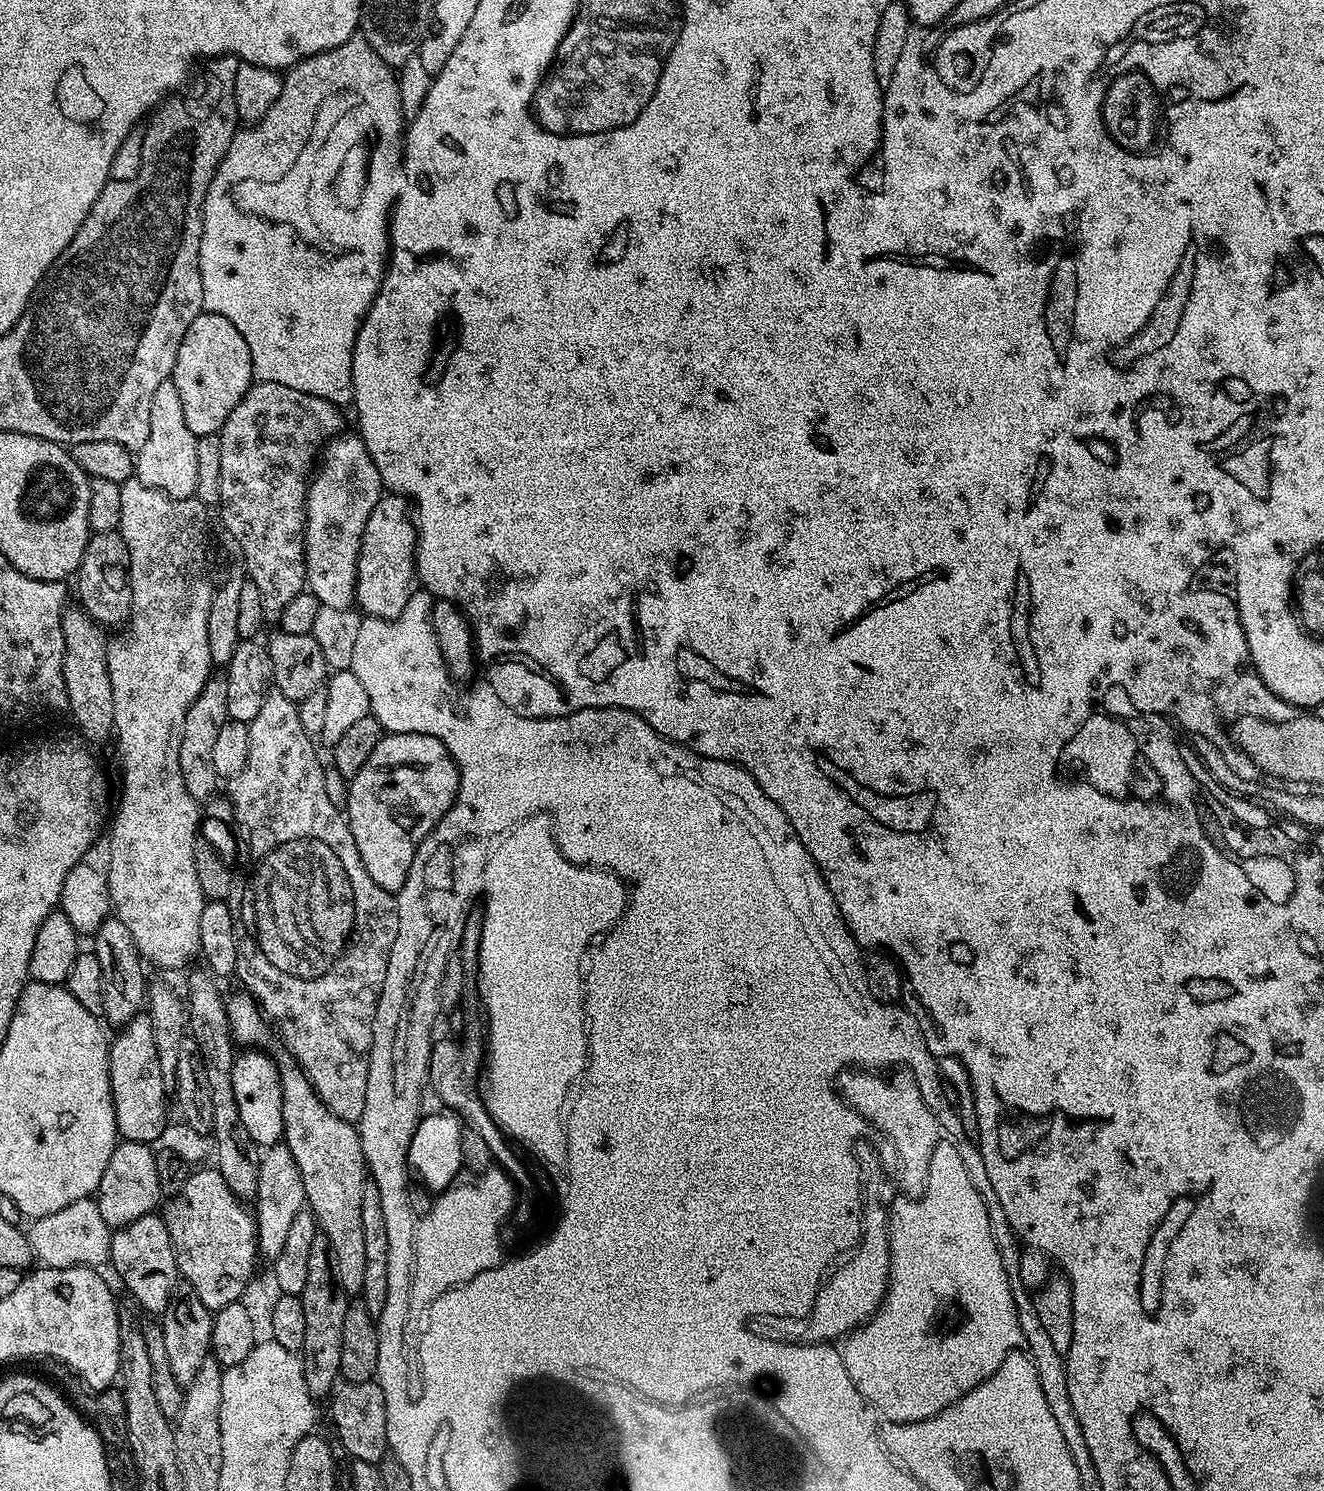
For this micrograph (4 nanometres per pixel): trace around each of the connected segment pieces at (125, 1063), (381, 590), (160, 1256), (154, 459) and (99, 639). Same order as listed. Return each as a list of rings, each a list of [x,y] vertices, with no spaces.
[[[137,1014],[129,1024],[123,1025],[117,1032],[120,1033],[114,1036],[114,1039],[108,1045],[108,1069],[110,1070],[110,1086],[112,1087],[112,1097],[114,1098],[116,1130],[124,1140],[133,1140],[134,1142],[142,1142],[143,1144],[152,1146],[157,1143],[160,1135],[163,1134],[164,1128],[170,1123],[170,1117],[168,1117],[168,1100],[170,1104],[170,1094],[163,1086],[162,1073],[159,1070],[158,1049],[155,1045],[154,1026],[151,1024],[151,1018],[147,1016],[147,1014]]]
[[[395,494],[381,496],[378,506],[370,510],[370,518],[366,518],[366,530],[362,534],[358,566],[356,567],[356,598],[363,615],[377,620],[393,620],[406,610],[406,602],[410,602],[412,593],[417,591],[418,577],[416,574],[416,542],[418,525],[414,519],[413,509],[405,497]]]
[[[163,1215],[143,1216],[138,1218],[138,1222],[130,1222],[130,1226],[115,1229],[110,1268],[120,1275],[121,1282],[132,1294],[131,1299],[141,1309],[144,1307],[148,1312],[164,1313],[178,1288],[178,1269]]]
[[[172,379],[162,382],[162,386],[154,390],[154,398],[150,402],[150,435],[146,438],[146,446],[142,446],[134,456],[135,479],[154,490],[170,494],[170,498],[186,500],[195,497],[198,486],[197,439],[190,426],[186,426],[178,386]]]
[[[69,607],[65,611],[62,634],[64,635],[64,681],[68,695],[67,711],[72,712],[77,726],[80,727],[79,735],[85,741],[104,740],[107,736],[109,739],[114,732],[112,727],[114,694],[110,686],[108,640],[104,632],[105,629],[79,607]]]

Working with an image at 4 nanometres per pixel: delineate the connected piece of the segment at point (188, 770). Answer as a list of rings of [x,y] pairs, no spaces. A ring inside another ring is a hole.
[[[210,678],[206,686],[202,686],[202,694],[198,694],[190,710],[186,710],[186,722],[182,722],[182,742],[178,746],[178,766],[182,770],[182,782],[186,782],[186,790],[190,790],[197,802],[207,801],[217,795],[218,777],[210,750],[214,750],[216,737],[228,720],[227,679]]]

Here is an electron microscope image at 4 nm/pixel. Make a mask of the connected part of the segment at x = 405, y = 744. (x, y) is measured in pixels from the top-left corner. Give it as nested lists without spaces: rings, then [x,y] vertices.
[[[430,734],[381,735],[366,766],[351,777],[346,819],[366,874],[393,894],[406,882],[414,854],[460,793],[460,773],[452,755]]]

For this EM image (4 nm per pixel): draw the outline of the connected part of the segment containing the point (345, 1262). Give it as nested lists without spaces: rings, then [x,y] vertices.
[[[284,1054],[278,1060],[280,1070],[280,1085],[284,1091],[284,1135],[283,1143],[287,1144],[290,1154],[294,1154],[294,1162],[298,1162],[298,1170],[302,1174],[302,1186],[307,1211],[316,1219],[316,1227],[330,1242],[332,1251],[332,1273],[336,1276],[339,1291],[349,1297],[359,1297],[362,1281],[366,1270],[366,1249],[362,1239],[362,1198],[364,1197],[364,1182],[366,1179],[366,1165],[362,1154],[362,1142],[357,1125],[351,1120],[338,1118],[322,1102],[320,1095],[308,1080],[304,1069]]]

